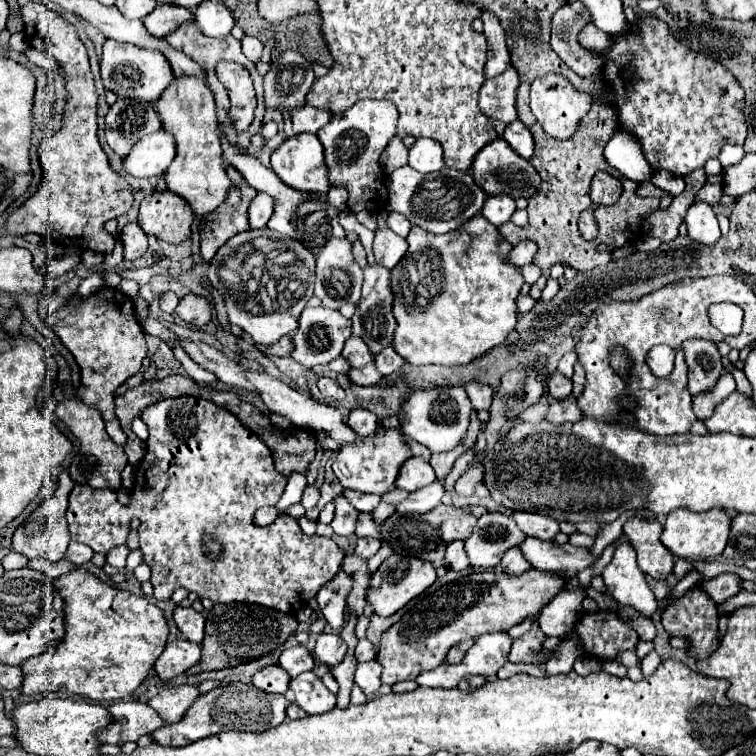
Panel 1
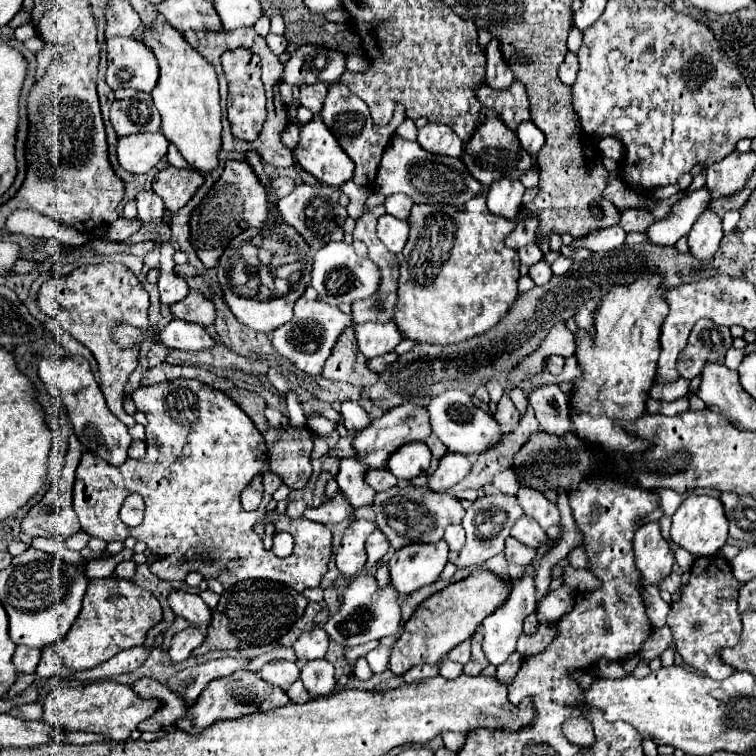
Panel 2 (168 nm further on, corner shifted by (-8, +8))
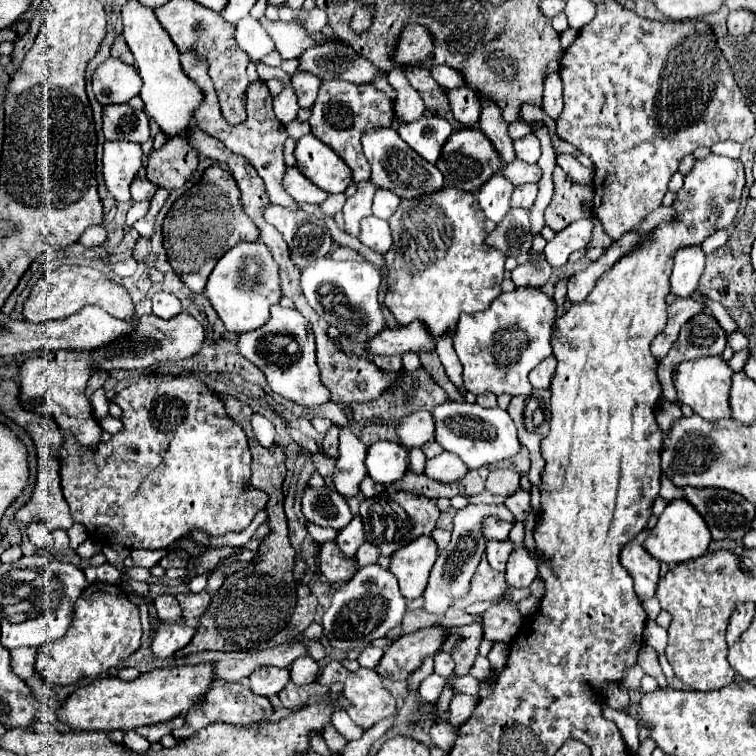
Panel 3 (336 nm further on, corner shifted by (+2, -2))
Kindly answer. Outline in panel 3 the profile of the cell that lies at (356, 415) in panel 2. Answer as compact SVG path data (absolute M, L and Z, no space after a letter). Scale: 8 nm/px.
M332 426L332 428L326 432L326 436L324 436L324 440L322 440L322 454L324 454L326 458L336 460L336 456L338 456L338 428L336 428L336 426Z

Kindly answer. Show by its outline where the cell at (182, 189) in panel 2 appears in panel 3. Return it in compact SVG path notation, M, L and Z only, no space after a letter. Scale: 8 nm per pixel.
M170 136L162 148L148 154L146 174L158 186L180 188L196 170L198 154L184 136Z

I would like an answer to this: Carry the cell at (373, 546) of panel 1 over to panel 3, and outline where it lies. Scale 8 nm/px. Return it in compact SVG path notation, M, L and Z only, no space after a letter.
M364 542L358 552L356 552L356 560L358 560L358 566L368 566L368 564L374 564L378 560L380 552L378 548L374 548L374 544L370 542Z

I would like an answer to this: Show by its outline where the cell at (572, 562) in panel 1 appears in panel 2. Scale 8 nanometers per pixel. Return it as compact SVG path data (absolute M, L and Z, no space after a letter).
M522 516L516 524L514 524L514 528L512 528L512 536L516 538L516 540L520 540L522 544L526 544L526 546L530 546L530 548L540 548L540 546L550 546L552 544L552 540L546 536L546 532L540 528L540 526L536 526L536 522L532 522L532 518L528 518L528 516Z

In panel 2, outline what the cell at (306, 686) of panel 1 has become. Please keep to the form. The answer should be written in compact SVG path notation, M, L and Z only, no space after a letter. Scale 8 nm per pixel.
M328 660L306 662L300 670L300 680L312 696L328 696L336 688L334 666Z

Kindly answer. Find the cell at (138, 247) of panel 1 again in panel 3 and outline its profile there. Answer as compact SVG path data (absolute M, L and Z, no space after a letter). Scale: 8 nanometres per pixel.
M136 176L134 178L134 184L132 184L132 188L130 188L130 192L132 192L132 200L136 200L136 202L140 202L140 200L148 200L148 198L152 198L154 196L154 192L156 192L156 184L150 184L150 180L144 176L144 178L140 178L140 176Z

